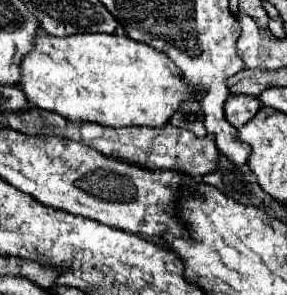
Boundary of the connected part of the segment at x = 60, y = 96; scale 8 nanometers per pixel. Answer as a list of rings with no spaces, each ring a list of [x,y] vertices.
[[[41,33],[35,49],[23,59],[21,69],[23,85],[19,87],[25,91],[27,101],[39,109],[59,113],[69,121],[91,121],[107,127],[165,127],[181,103],[197,99],[195,89],[187,85],[175,63],[165,53],[125,35],[83,33],[71,37],[51,37]]]

